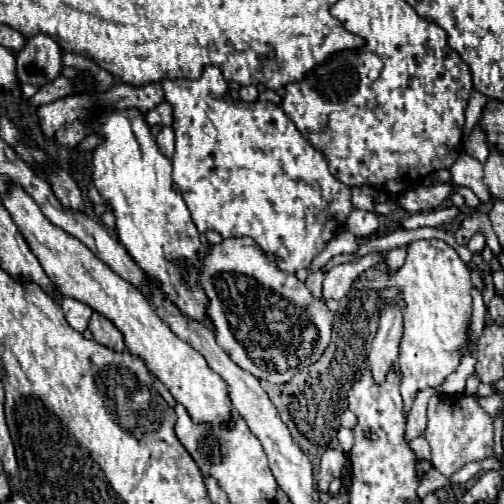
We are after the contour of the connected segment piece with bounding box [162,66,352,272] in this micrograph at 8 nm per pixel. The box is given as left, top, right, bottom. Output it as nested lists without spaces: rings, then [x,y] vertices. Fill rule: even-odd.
[[[206,66],[198,80],[162,80],[166,102],[174,108],[176,154],[174,184],[192,214],[192,222],[200,234],[214,230],[222,238],[250,236],[264,252],[276,254],[280,246],[288,250],[288,260],[278,266],[288,272],[310,266],[310,262],[326,248],[338,228],[344,226],[350,210],[350,188],[338,182],[330,170],[324,154],[314,150],[284,110],[272,102],[242,102],[232,100],[226,92],[226,80],[216,66]]]

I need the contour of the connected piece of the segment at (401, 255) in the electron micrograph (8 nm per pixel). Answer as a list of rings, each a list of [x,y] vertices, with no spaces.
[[[404,246],[394,248],[394,250],[390,250],[390,252],[386,254],[386,262],[388,262],[388,266],[390,266],[392,270],[400,268],[402,262],[404,262],[404,258],[406,258],[406,250],[404,250]]]

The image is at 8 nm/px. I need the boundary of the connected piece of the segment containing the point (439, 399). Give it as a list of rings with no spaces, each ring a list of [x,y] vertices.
[[[432,396],[428,402],[428,426],[424,436],[432,450],[432,466],[444,476],[452,476],[468,462],[494,456],[492,418],[474,396]]]

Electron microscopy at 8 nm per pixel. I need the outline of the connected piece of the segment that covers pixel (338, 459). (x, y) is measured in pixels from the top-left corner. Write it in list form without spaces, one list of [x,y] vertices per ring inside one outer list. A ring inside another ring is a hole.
[[[326,450],[324,452],[322,462],[320,462],[320,474],[316,480],[320,492],[328,492],[330,482],[340,476],[342,464],[344,464],[344,454],[340,450]]]

